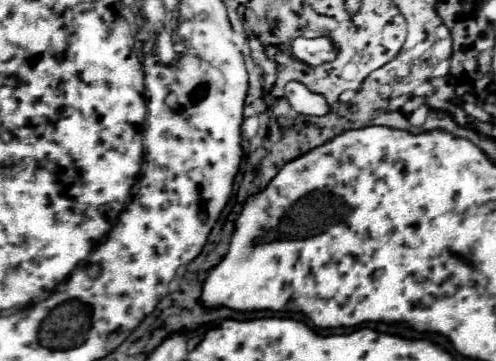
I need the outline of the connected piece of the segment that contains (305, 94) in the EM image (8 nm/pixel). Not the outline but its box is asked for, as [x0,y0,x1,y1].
[285,81,329,116]

